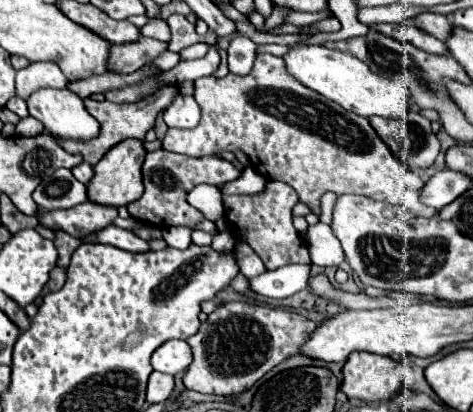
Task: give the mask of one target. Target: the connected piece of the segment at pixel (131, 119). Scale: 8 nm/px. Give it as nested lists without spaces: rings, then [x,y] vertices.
[[[167,84],[167,86],[159,88],[157,92],[145,96],[143,100],[133,102],[133,104],[115,104],[115,102],[109,102],[109,100],[95,102],[95,100],[91,100],[91,98],[85,98],[87,110],[89,110],[89,112],[93,114],[93,118],[97,118],[99,124],[101,124],[99,138],[95,138],[95,142],[63,142],[63,140],[59,138],[59,144],[61,144],[65,150],[69,150],[69,152],[81,154],[87,164],[95,166],[95,164],[103,158],[103,154],[105,154],[111,146],[115,146],[117,142],[121,142],[123,138],[139,138],[139,140],[143,140],[145,134],[147,134],[147,130],[153,128],[157,114],[159,114],[161,110],[165,110],[165,108],[175,100],[177,94],[179,94],[179,92],[177,92],[177,86]]]

